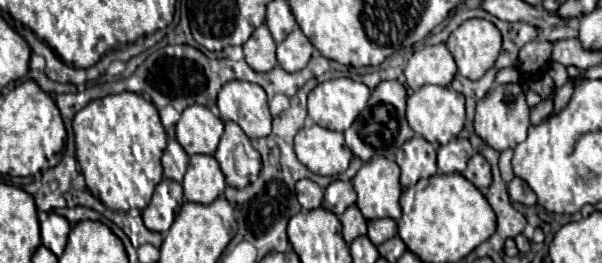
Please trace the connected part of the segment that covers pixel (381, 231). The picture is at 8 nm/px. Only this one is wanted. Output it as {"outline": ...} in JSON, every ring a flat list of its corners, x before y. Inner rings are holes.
{"outline":[[393,218,369,220,369,222,367,222,367,228,369,228,367,236,369,236,369,240,371,240,375,246,383,244,385,240,389,240,389,238,393,238,393,236,397,234,397,224,395,224]]}

